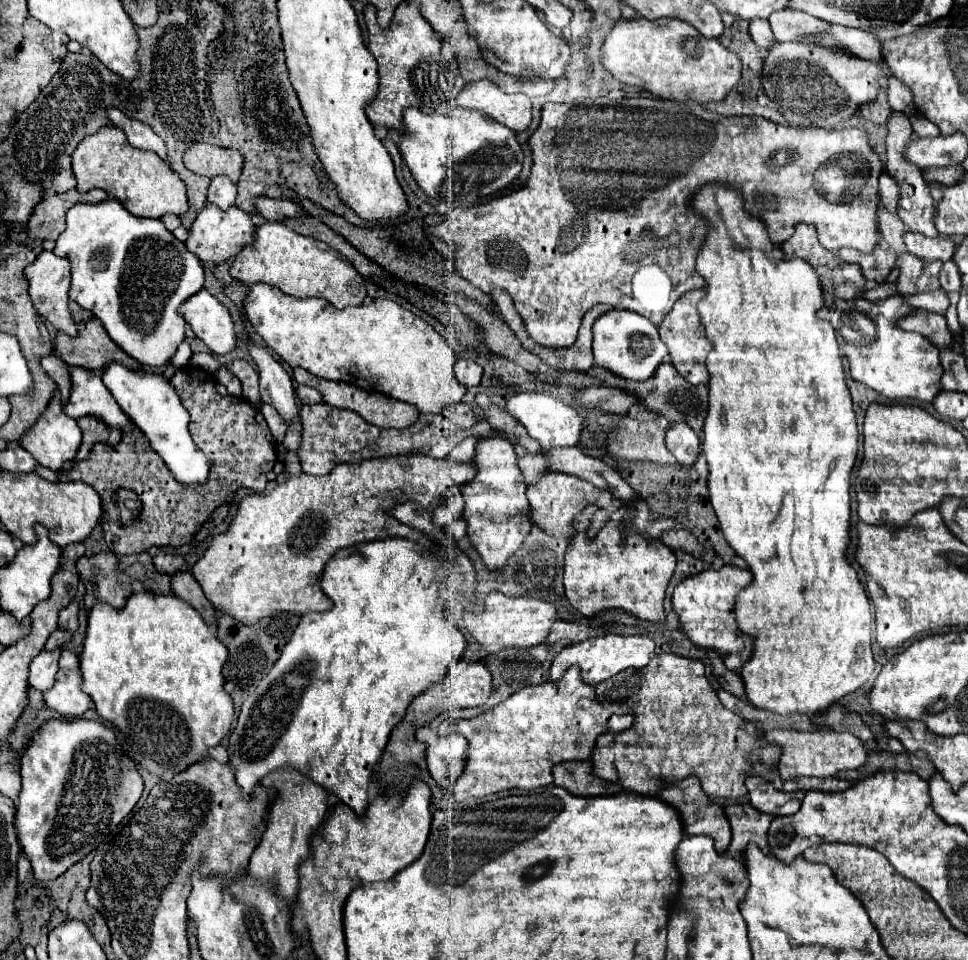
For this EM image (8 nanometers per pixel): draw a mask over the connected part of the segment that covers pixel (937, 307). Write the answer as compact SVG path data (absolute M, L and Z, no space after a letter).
M944 290L938 292L926 292L926 294L916 294L912 296L910 304L918 304L918 308L928 310L928 312L936 312L936 314L946 314L948 310L948 296Z

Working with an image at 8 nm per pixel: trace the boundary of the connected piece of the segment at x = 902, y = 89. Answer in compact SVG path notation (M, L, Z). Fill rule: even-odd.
M894 76L888 78L888 102L892 106L892 110L896 112L904 112L904 114L914 114L916 108L912 104L912 92L908 86L904 86L900 80L896 80Z

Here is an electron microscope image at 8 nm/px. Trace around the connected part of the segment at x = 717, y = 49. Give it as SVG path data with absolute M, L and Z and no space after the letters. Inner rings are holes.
M676 18L622 20L600 48L602 66L624 84L642 84L650 94L676 102L722 102L742 78L742 60L716 38L702 36L692 24Z

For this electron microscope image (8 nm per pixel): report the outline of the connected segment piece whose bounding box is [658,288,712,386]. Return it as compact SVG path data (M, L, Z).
M692 290L692 292L686 292L676 304L674 308L666 314L666 318L662 320L662 324L658 326L660 330L660 338L664 340L664 344L668 346L668 352L670 352L670 358L672 358L672 364L674 368L680 372L680 376L684 380L688 380L690 384L698 386L698 384L706 384L708 382L708 370L706 370L706 356L710 352L710 344L706 340L706 334L704 334L704 326L700 322L700 316L698 316L698 310L696 310L696 304L698 300L704 296L704 290Z

